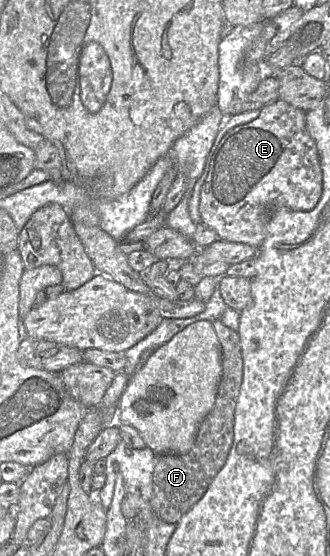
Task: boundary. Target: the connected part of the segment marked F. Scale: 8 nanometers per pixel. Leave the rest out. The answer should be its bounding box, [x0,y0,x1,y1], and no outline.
[151,320,243,524]

